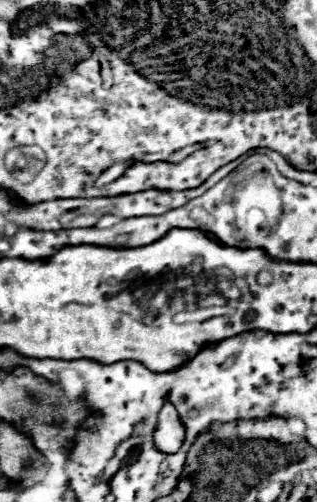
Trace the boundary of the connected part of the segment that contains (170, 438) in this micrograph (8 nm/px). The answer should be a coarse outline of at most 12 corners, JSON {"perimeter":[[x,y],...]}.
{"perimeter":[[158,417],[154,447],[176,453],[184,443],[184,427],[164,427]]}

